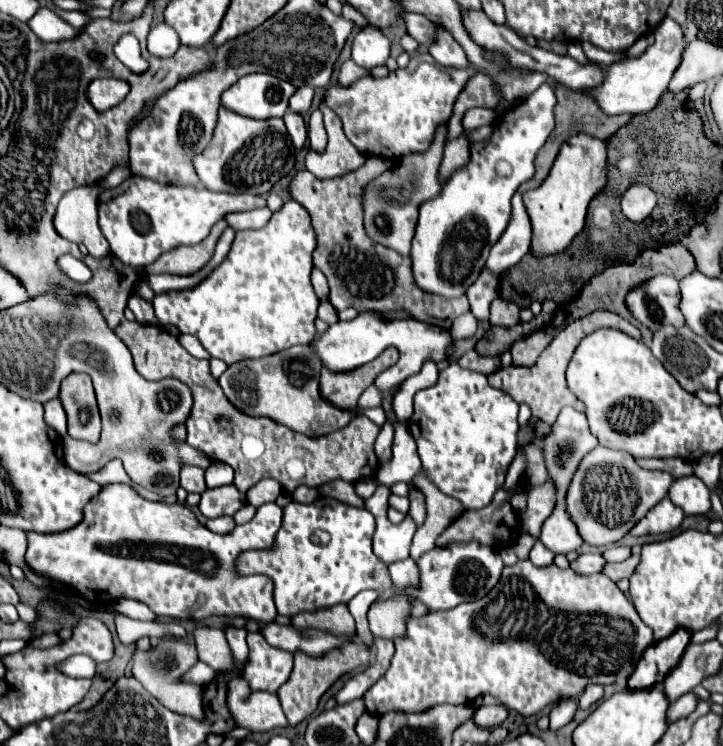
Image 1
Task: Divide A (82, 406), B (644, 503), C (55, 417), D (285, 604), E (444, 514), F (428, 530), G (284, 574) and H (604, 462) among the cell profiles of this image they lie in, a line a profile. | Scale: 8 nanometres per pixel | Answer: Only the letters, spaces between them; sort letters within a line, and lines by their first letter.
A
B H
C
D G
E F

